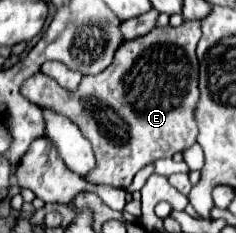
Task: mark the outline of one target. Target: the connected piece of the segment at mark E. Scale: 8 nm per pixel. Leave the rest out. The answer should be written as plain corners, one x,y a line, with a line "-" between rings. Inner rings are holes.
199,20
183,22
177,28
153,28
149,34
139,36
131,42
123,42
115,52
111,66
95,76
83,76
79,88
75,92
63,90
53,78
37,72
23,84
23,96
37,104
39,108
55,110
71,118
83,132
83,136
91,142
93,154
97,160
95,170
85,174
83,178
91,184
111,184
119,188
127,188
133,176
147,164
159,158
171,158
175,152
183,152
185,148
195,144
197,138
197,124
193,120
193,110
199,98
197,90
197,74
199,62
195,56
195,46
201,38

